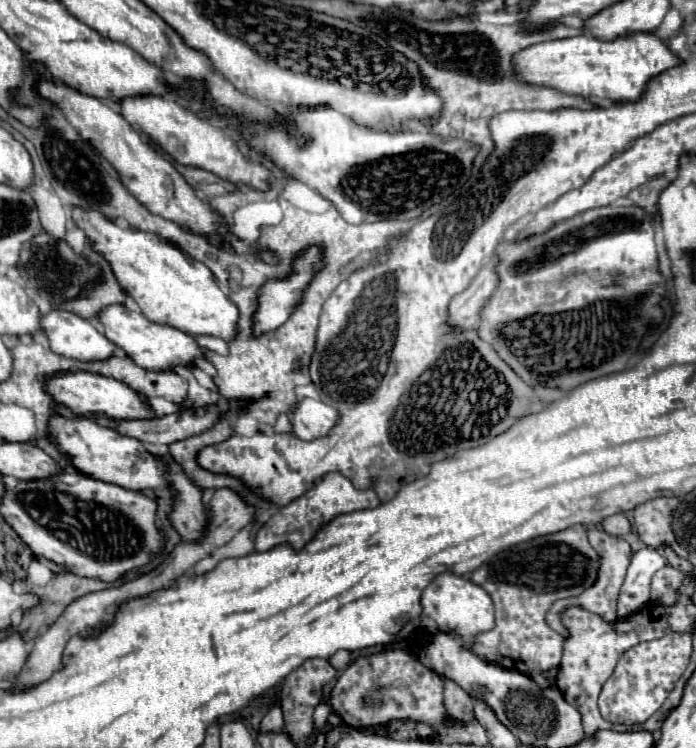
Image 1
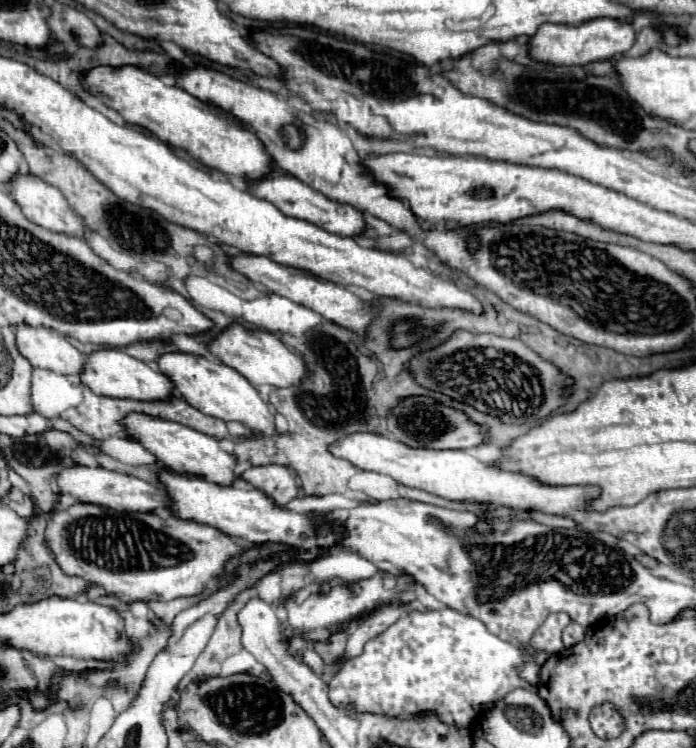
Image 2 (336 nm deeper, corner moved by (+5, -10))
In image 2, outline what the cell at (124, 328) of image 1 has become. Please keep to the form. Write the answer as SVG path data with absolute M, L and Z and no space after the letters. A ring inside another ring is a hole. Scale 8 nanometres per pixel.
M166 352L158 356L158 368L164 376L168 376L174 384L174 388L180 392L180 396L200 412L220 418L224 422L236 420L242 422L246 428L262 432L266 436L276 434L276 424L274 424L274 414L268 410L266 402L258 396L256 388L234 368L226 364L218 364L214 360L194 356L194 354L184 354L184 352Z

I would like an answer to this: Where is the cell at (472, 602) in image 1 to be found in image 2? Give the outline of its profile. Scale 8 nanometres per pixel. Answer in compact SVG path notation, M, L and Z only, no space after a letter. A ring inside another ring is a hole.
M419 584L400 594L400 604L408 604L413 600L418 600L428 610L426 612L414 610L404 614L386 632L370 640L364 646L364 652L358 658L348 660L332 678L330 700L334 702L334 706L352 704L356 710L394 714L398 718L410 718L410 714L418 714L418 710L438 710L444 722L454 722L456 726L470 728L488 706L492 706L498 698L504 698L510 690L520 686L534 690L528 682L524 682L518 676L518 670L524 664L518 648L512 646L510 642L500 640L496 634L488 632L482 620L470 614L456 612L452 608L442 608L448 606L436 600Z

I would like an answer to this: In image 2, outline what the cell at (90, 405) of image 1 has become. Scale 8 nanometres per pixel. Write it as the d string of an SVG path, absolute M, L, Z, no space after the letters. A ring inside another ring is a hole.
M130 412L126 414L120 424L124 426L126 434L140 442L148 452L152 452L160 462L164 462L164 466L176 474L192 474L192 476L200 476L200 478L206 478L208 482L214 482L214 484L230 484L236 474L234 474L234 456L224 452L220 446L218 446L218 440L208 436L208 434L202 434L198 430L192 430L188 426L182 426L178 422L170 422L170 420L162 420L162 418L154 418L150 414L140 414L140 412Z

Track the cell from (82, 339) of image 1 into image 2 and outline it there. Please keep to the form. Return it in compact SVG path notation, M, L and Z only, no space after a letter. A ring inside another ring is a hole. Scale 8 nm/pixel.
M100 348L86 356L84 370L80 374L82 384L86 384L94 394L112 396L112 398L134 398L134 400L150 400L150 398L170 398L172 382L154 370L152 366L128 356L118 348Z

